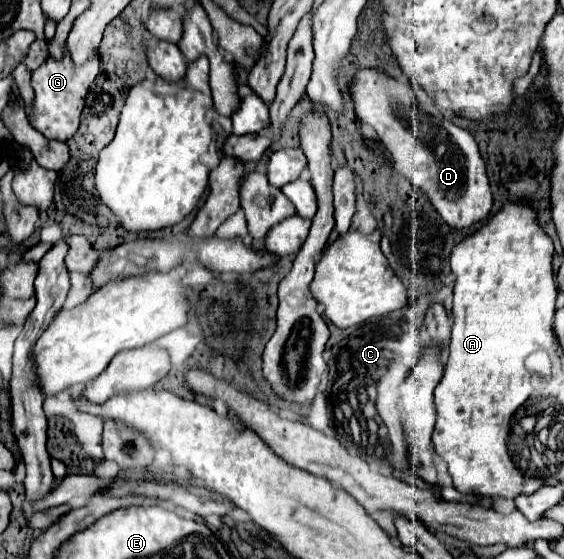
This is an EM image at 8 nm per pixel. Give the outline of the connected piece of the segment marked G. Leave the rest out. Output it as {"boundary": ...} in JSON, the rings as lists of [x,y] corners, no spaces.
{"boundary":[[[64,48],[64,56],[60,60],[48,56],[48,60],[42,66],[38,66],[30,78],[30,84],[34,90],[34,102],[30,108],[24,108],[24,110],[32,126],[38,132],[42,132],[48,140],[66,142],[68,138],[72,138],[80,126],[80,114],[85,107],[86,94],[90,90],[90,84],[96,80],[98,72],[100,72],[98,54],[92,54],[80,66],[72,62],[68,48]]]}

